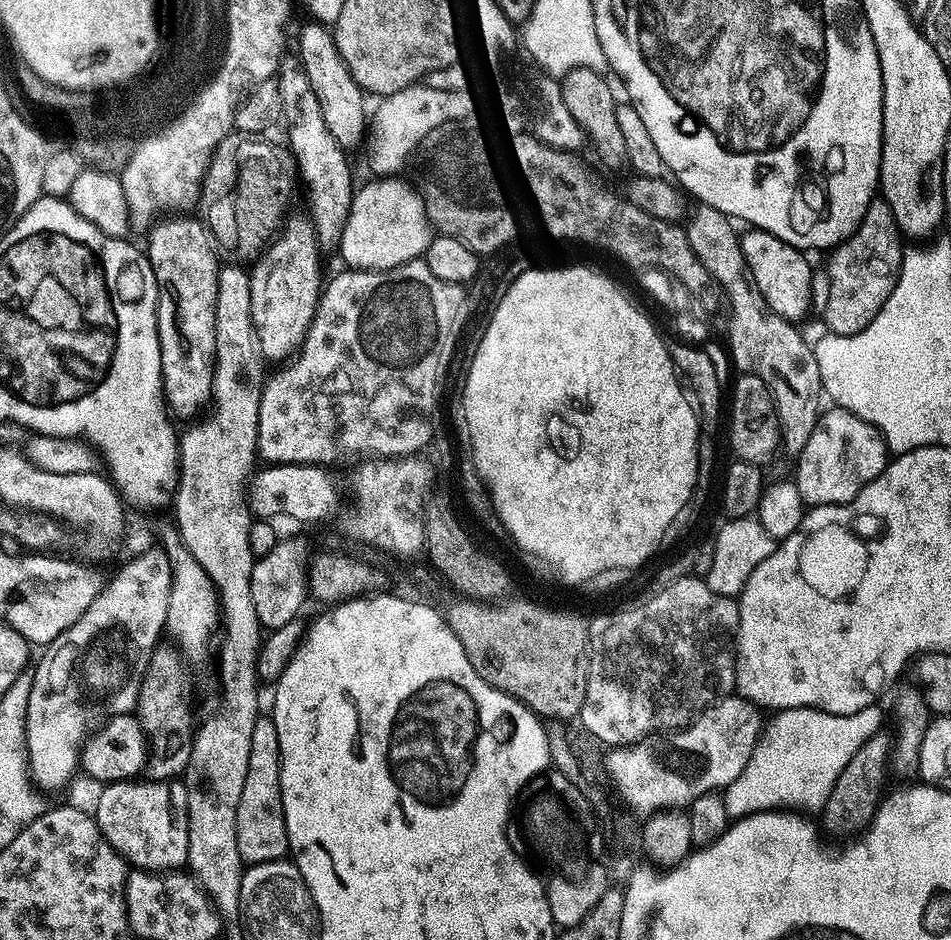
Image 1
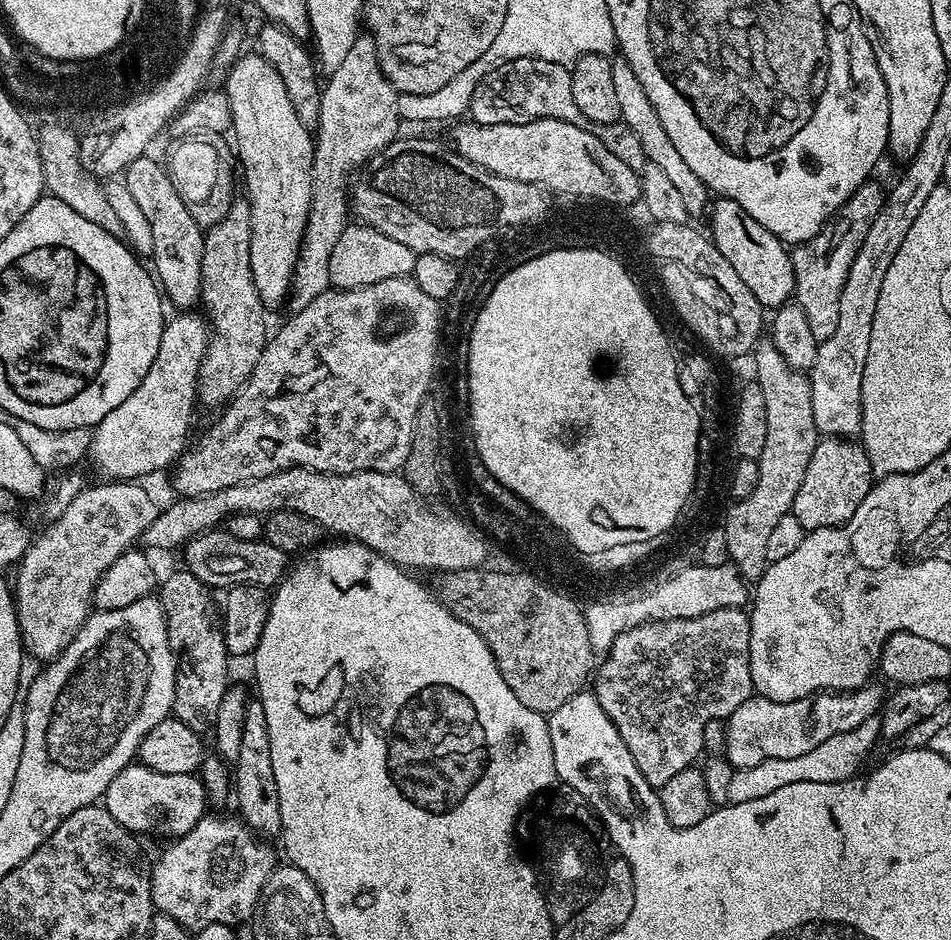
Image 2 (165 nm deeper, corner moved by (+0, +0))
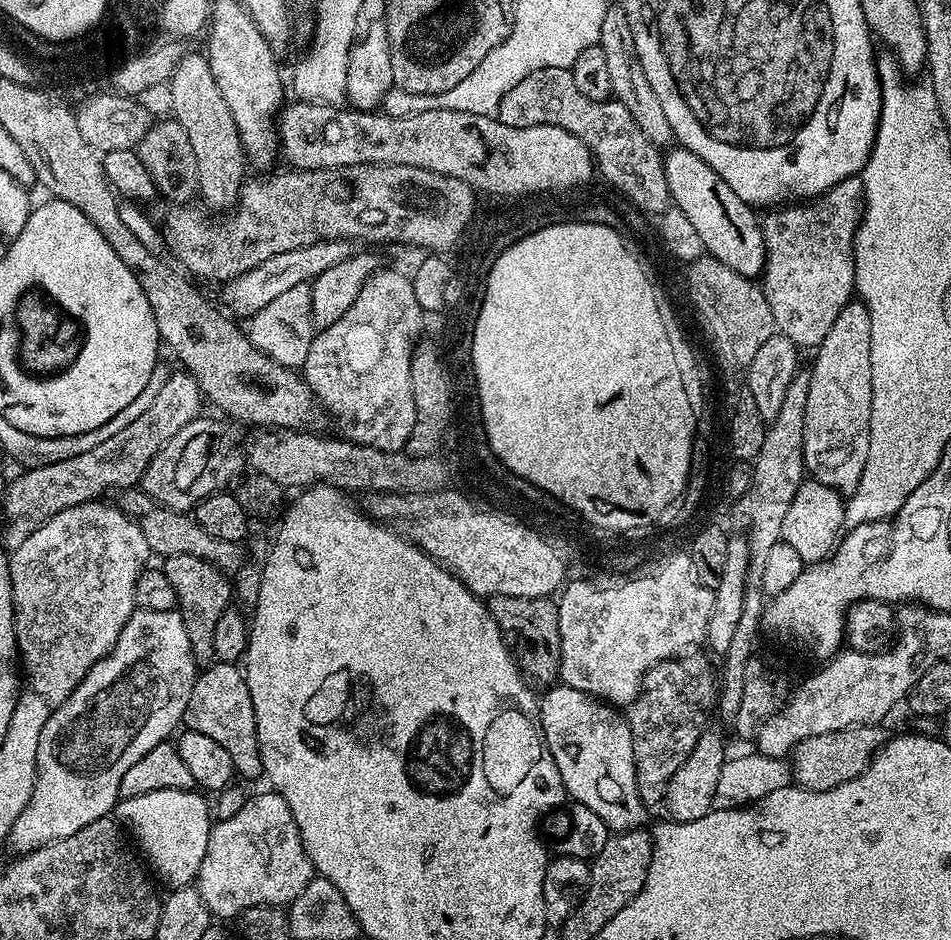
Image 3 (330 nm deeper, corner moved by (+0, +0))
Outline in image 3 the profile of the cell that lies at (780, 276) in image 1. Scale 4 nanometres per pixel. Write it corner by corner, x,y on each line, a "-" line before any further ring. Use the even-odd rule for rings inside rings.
676,146
673,152
663,157
664,173
668,183
668,194
671,203
686,214
704,243
704,251
709,256
718,258
730,270
738,270
738,274
756,278
763,273
766,246
764,245
764,229
761,217
755,216
753,205
747,204
698,154

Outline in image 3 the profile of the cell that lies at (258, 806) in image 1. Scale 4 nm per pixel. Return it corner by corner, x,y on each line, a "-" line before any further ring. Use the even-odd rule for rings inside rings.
212,662
208,668
197,675
194,686
190,690
190,702
184,711
183,723
191,731
206,734
206,738
214,738
226,749
226,754
236,767
236,776
245,776
248,780
261,779
264,767
258,746
258,730
254,718
254,702
250,702
248,683
244,681
244,673
236,664

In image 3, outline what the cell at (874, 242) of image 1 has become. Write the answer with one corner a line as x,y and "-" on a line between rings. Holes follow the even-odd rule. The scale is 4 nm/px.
859,175
848,176
842,182
838,182
830,191
822,193
815,197
811,202
801,203
799,206
780,206
762,220
764,229
764,245
766,246
766,258
764,259
764,270
762,273
762,287
766,294
766,302
770,302
770,314
774,314
774,322
778,332
796,344
800,350
810,348
815,349
822,343
829,333
830,328
838,319
838,314
842,308
847,306
853,299
854,289
856,287
856,254
854,251
854,241
856,232
860,229
860,218
864,214
864,181

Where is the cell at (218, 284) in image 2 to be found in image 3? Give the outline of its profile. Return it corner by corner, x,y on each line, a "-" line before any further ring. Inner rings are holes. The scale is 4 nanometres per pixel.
192,50
187,56
182,57
166,90
172,99
171,115
180,123
182,130
186,130
190,146
194,150
194,162
198,162
199,195
202,200
204,196
205,202
209,205
204,204
209,209
231,209
246,181
246,157
238,126
234,122
234,114
230,114
230,106
226,106
222,90
218,90
218,82
210,70
207,55
200,53
199,56
196,50

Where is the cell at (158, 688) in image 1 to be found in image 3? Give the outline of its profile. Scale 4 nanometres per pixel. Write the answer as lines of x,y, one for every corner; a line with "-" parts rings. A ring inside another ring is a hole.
194,554
167,557
163,561
162,571
176,595
178,611
186,626
186,638
190,638
192,656
197,662
215,661
214,626
218,626
218,618
222,618
224,611
233,603
233,581
210,562
194,558

